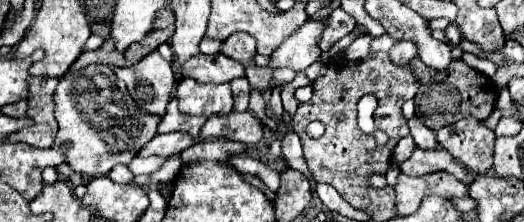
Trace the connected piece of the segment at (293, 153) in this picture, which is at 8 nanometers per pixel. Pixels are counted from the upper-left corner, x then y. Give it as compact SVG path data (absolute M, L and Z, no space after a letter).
M287 133L283 139L281 139L281 145L283 145L283 157L287 161L287 165L293 165L295 169L301 169L305 171L305 175L309 175L311 179L311 173L307 169L307 163L303 159L303 151L301 151L301 141L295 133Z

